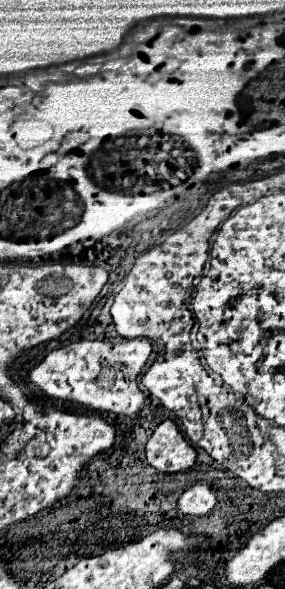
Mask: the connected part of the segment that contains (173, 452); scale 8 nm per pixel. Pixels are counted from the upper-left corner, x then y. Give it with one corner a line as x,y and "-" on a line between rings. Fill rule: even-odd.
163,421
151,433
145,447
147,463
163,473
179,473
195,463
195,449
185,441
173,421

